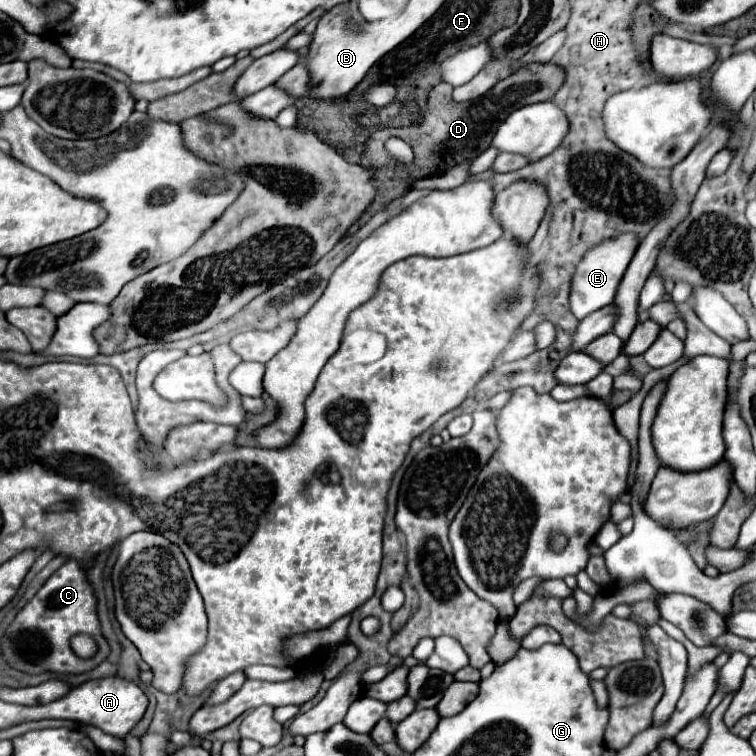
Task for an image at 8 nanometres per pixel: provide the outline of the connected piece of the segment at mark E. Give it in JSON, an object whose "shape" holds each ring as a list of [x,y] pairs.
{"shape":[[[618,235],[618,239],[608,239],[606,243],[600,243],[598,247],[590,249],[584,255],[582,263],[576,267],[576,273],[572,279],[572,291],[570,291],[570,309],[578,319],[588,317],[590,313],[594,313],[614,301],[622,275],[624,275],[636,247],[638,247],[638,239],[634,235]]]}

